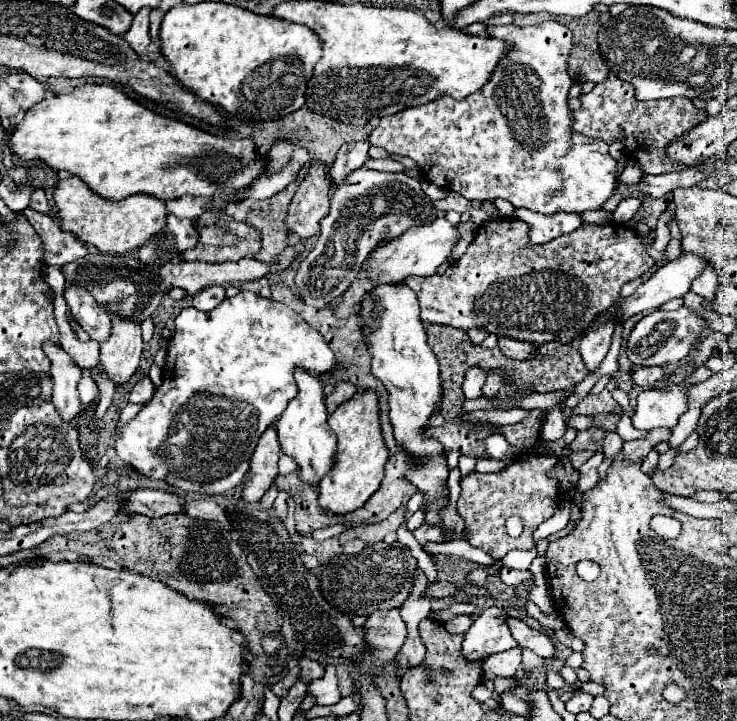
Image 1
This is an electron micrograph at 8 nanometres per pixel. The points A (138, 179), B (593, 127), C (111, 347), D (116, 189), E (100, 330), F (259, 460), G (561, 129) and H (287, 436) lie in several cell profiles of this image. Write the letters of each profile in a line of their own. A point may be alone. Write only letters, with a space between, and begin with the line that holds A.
A D
B
C
E
F
G
H

